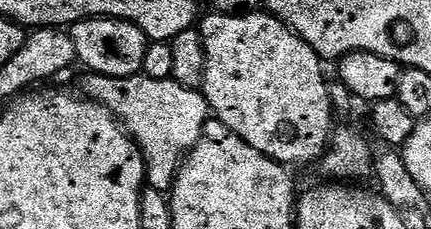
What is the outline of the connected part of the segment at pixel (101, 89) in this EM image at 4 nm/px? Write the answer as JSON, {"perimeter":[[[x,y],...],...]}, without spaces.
{"perimeter":[[[145,75],[132,77],[99,77],[87,76],[85,96],[98,102],[124,126],[132,140],[138,145],[138,150],[146,160],[146,180],[149,188],[169,194],[174,187],[174,180],[178,178],[178,171],[183,161],[190,156],[191,151],[206,130],[207,121],[211,120],[212,110],[206,102],[206,97],[197,89],[189,89],[172,79],[152,79]]]}

